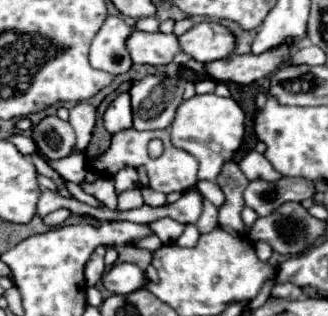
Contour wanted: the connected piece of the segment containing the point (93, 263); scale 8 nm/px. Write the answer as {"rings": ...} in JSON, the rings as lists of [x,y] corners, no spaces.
{"rings":[[[97,246],[95,252],[91,254],[87,266],[85,266],[85,278],[87,278],[87,286],[95,286],[95,282],[103,276],[105,272],[105,252],[107,252],[107,246]]]}

